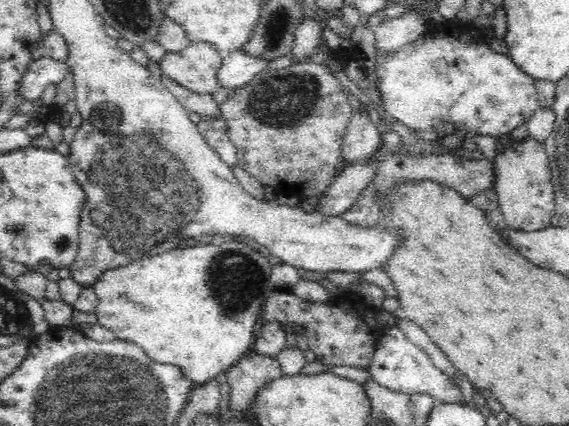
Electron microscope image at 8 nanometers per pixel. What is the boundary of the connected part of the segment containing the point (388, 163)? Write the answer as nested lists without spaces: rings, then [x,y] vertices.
[[[387,146],[377,153],[374,177],[370,185],[363,189],[350,209],[343,211],[342,219],[354,225],[374,226],[393,212],[395,205],[405,198],[401,191],[412,184],[432,181],[448,187],[460,194],[466,202],[486,189],[492,188],[492,162],[486,159],[473,160],[470,157],[458,157],[454,154],[407,155],[399,150],[390,150]]]

